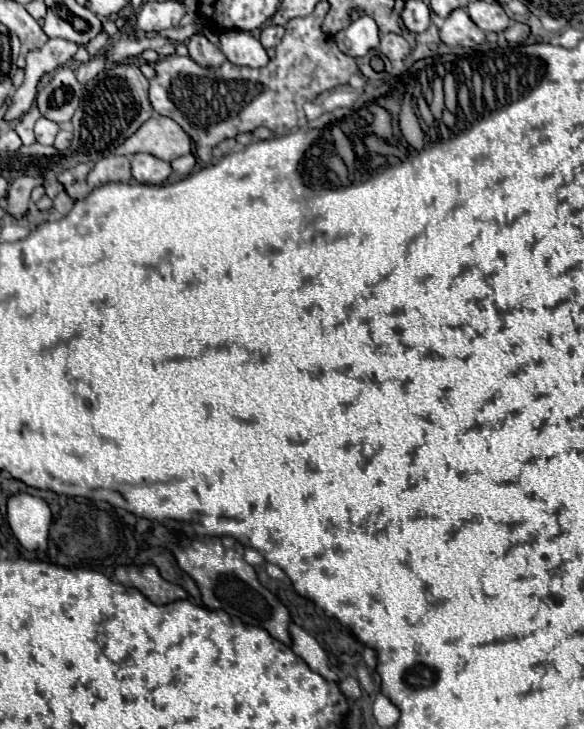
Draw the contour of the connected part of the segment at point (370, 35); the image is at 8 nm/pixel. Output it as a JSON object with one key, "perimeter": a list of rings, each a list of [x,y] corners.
{"perimeter":[[[367,15],[355,19],[347,29],[339,31],[333,37],[335,37],[339,49],[351,57],[363,57],[369,51],[377,49],[377,45],[379,45],[377,25]]]}

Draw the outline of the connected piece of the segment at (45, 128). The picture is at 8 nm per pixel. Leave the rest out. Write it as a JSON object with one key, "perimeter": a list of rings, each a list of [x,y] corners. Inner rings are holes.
{"perimeter":[[[41,117],[37,123],[35,123],[35,137],[41,145],[53,145],[55,141],[55,135],[61,131],[59,123],[51,121],[51,119],[45,119]]]}

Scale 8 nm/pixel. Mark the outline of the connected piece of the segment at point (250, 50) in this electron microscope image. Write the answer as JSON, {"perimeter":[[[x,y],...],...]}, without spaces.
{"perimeter":[[[241,29],[221,31],[221,51],[235,65],[247,67],[265,67],[269,63],[267,51],[259,39]]]}

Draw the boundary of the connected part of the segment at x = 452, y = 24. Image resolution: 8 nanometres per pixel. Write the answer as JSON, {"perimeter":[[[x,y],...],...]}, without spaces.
{"perimeter":[[[453,9],[439,29],[441,41],[449,47],[473,47],[485,41],[485,33],[475,27],[465,9]]]}

